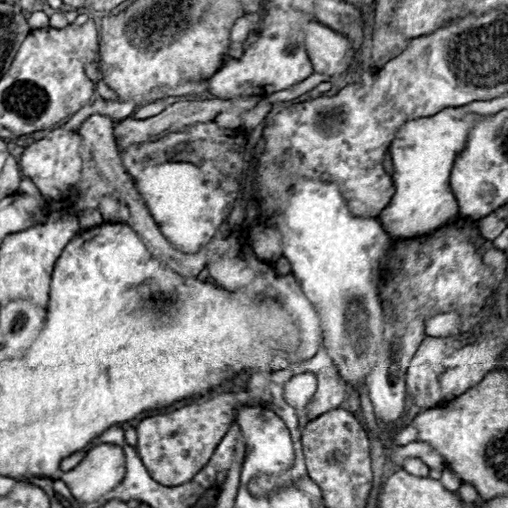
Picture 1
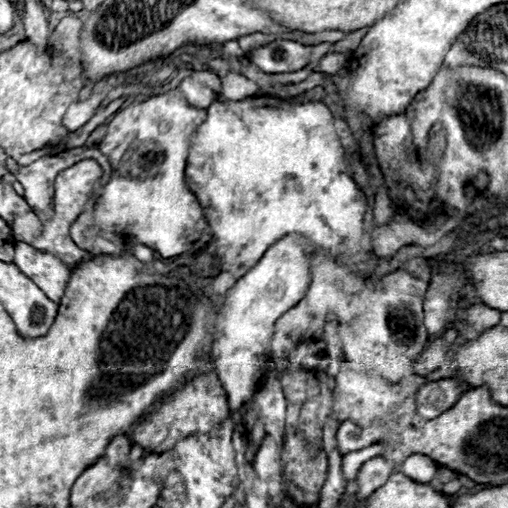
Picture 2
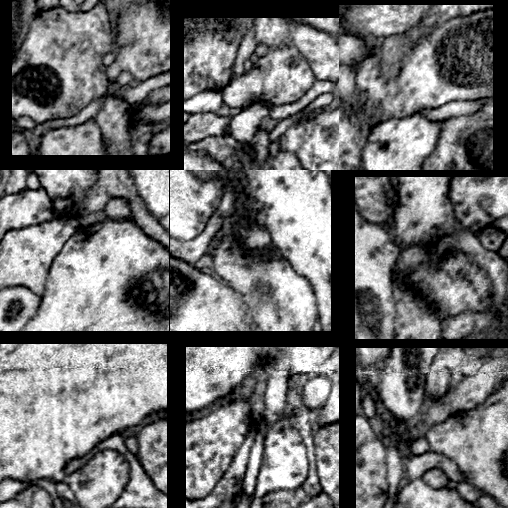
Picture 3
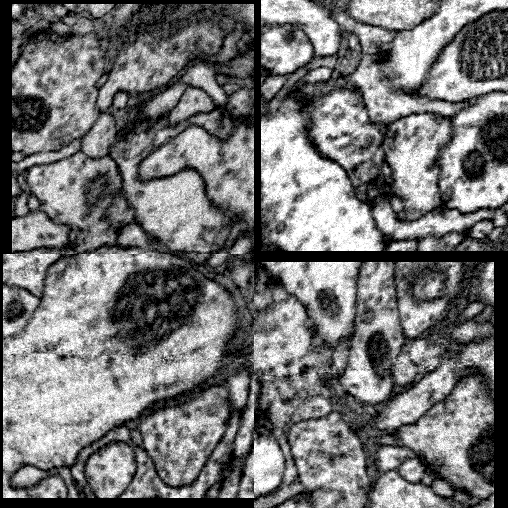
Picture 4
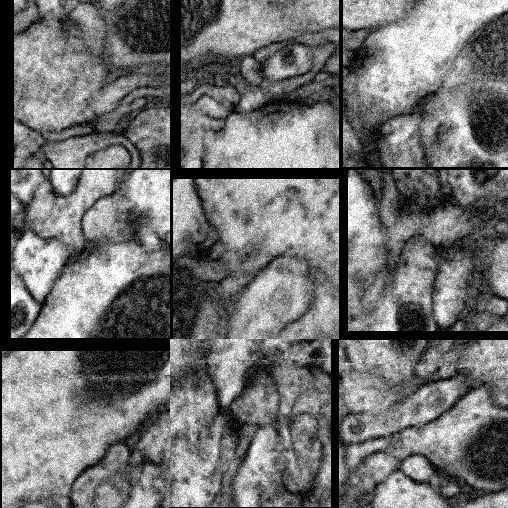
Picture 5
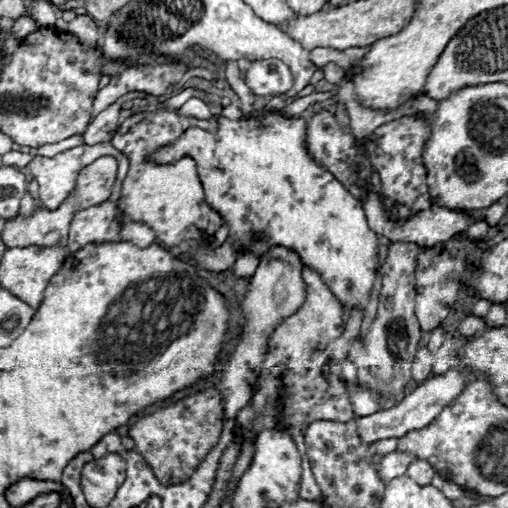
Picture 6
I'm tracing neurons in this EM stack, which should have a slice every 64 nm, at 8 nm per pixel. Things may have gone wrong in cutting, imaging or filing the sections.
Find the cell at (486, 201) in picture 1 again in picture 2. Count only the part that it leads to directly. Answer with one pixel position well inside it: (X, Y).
(488, 123)

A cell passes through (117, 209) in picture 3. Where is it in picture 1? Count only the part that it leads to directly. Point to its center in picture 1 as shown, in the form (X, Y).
(109, 205)

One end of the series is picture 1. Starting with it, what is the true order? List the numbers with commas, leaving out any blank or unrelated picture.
1, 3, 4, 6, 5, 2

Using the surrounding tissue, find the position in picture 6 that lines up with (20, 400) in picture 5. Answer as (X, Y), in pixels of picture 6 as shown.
(17, 387)

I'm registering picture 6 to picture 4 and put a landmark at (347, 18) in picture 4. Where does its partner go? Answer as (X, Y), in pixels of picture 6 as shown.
(322, 43)

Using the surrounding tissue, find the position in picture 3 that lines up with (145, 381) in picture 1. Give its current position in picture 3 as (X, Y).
(146, 387)

